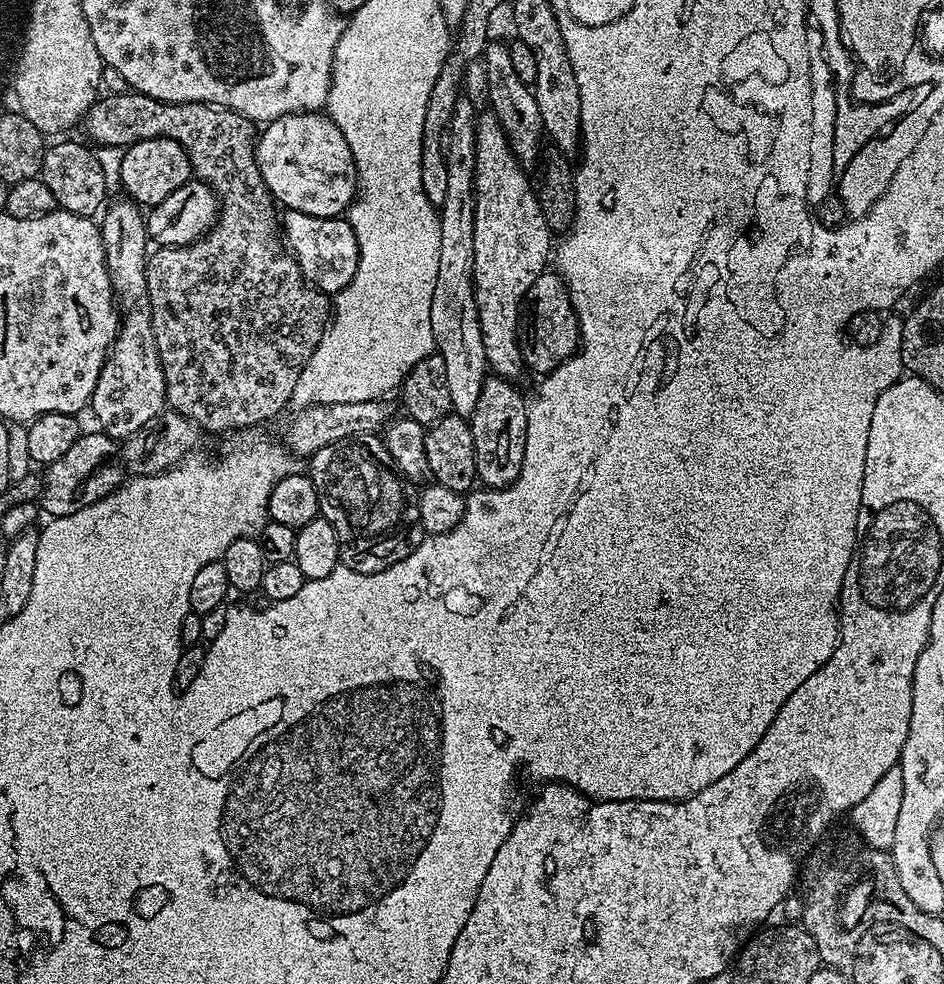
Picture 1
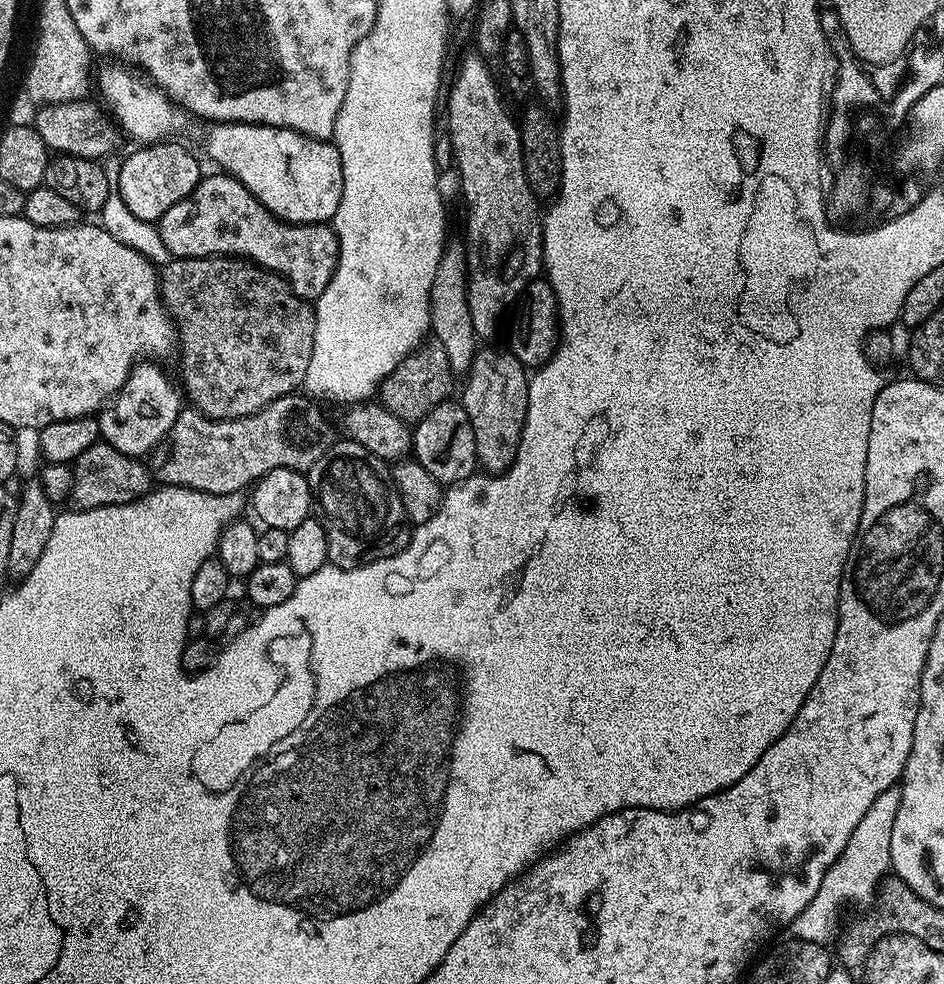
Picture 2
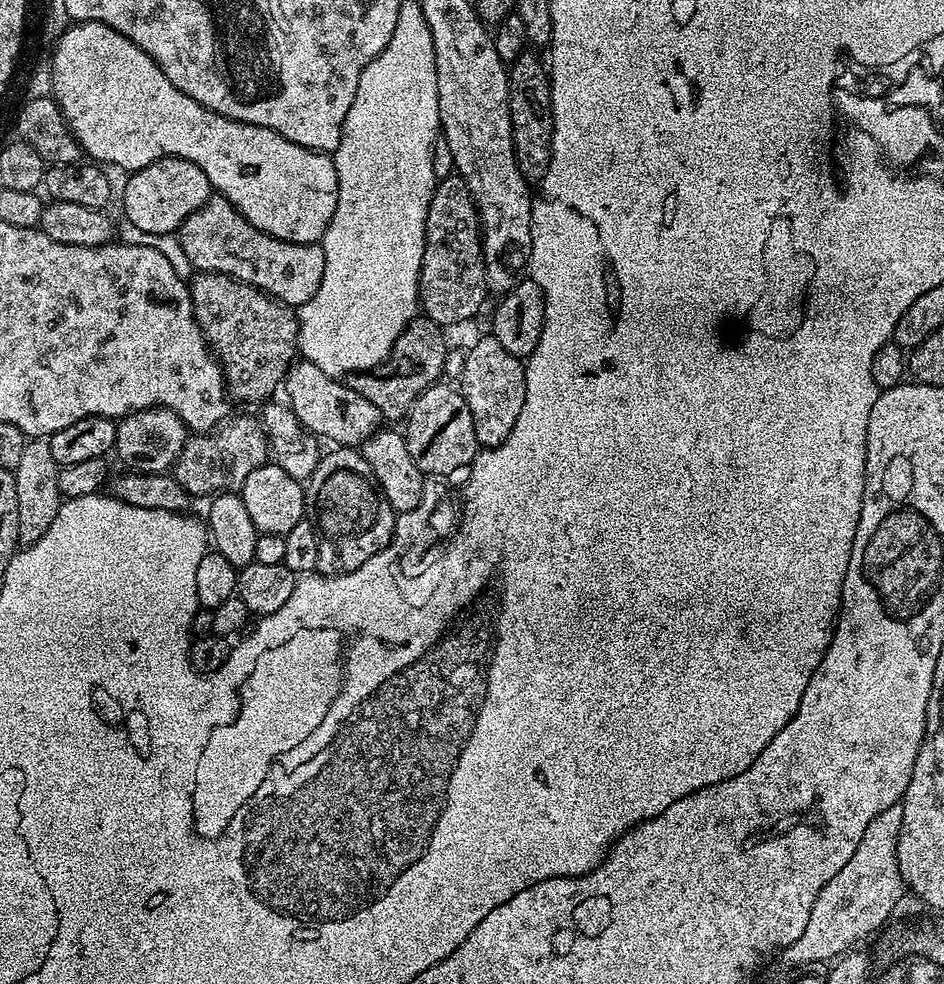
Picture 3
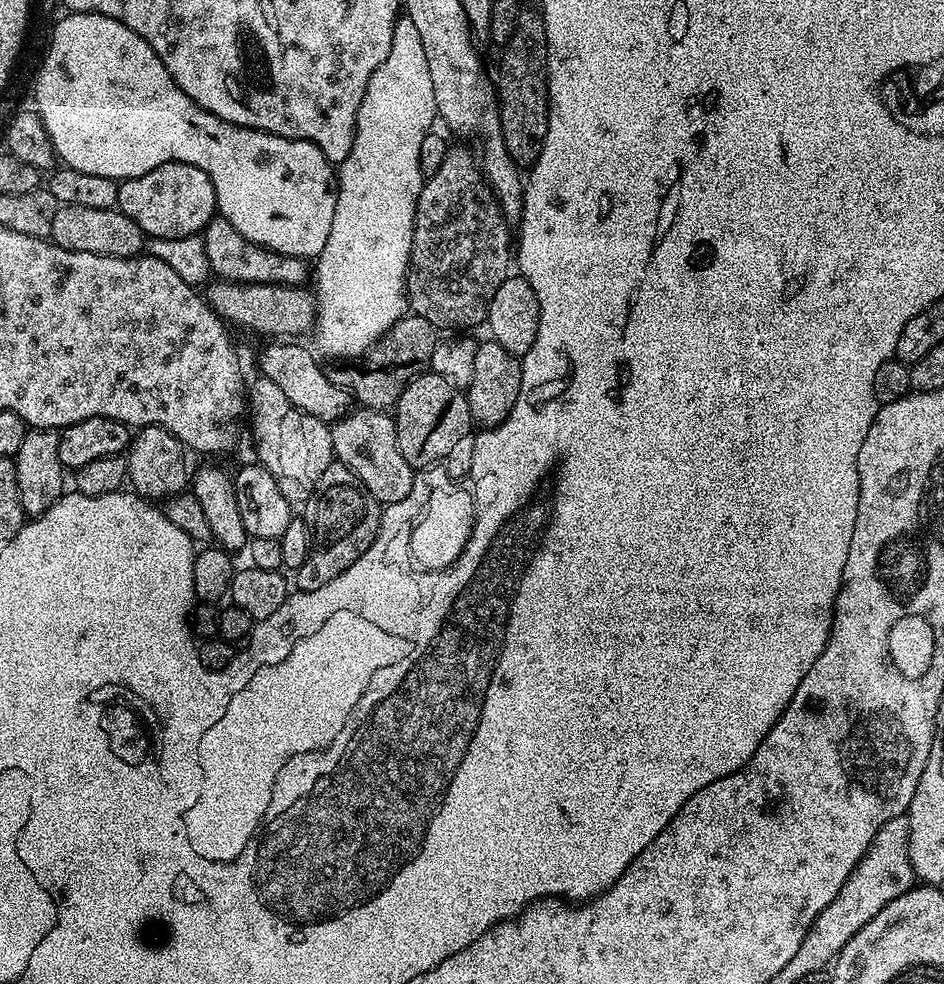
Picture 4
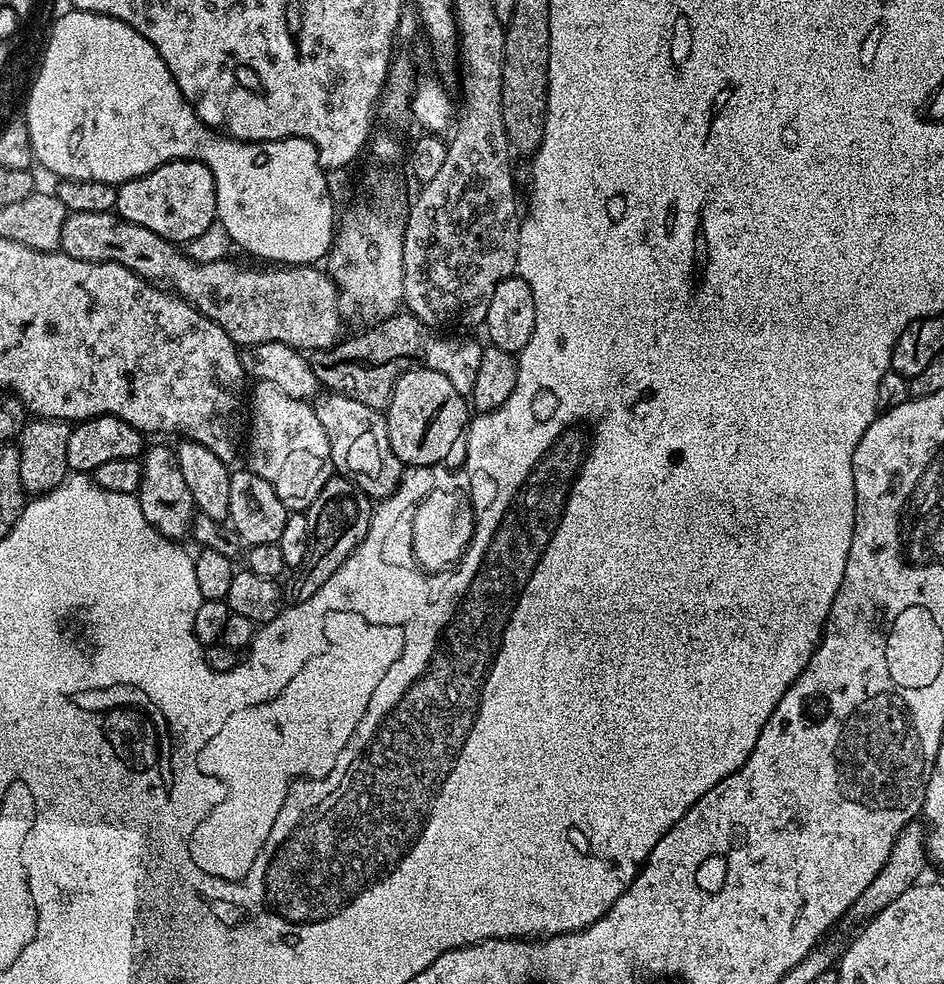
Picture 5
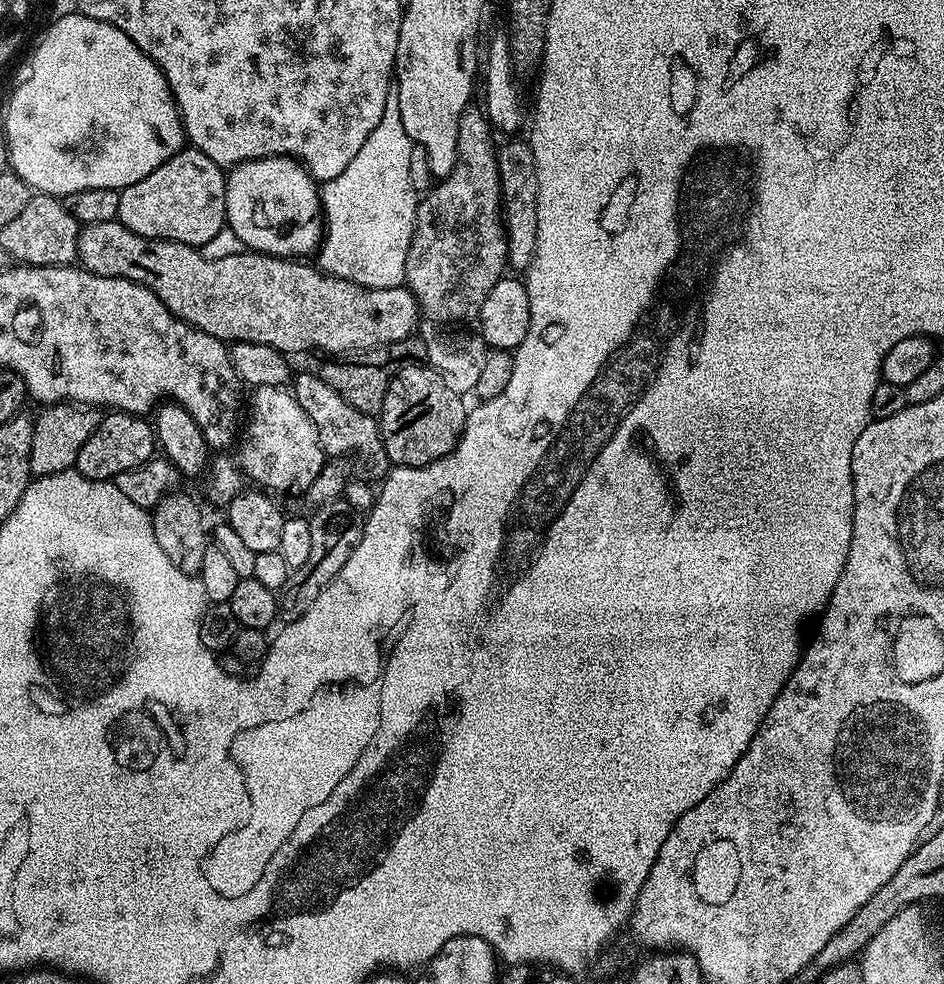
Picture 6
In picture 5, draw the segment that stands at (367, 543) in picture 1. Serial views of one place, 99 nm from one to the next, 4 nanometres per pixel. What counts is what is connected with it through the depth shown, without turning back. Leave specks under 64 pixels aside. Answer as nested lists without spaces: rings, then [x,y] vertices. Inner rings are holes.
[[[339,474],[327,477],[321,492],[306,509],[310,539],[306,558],[293,575],[296,576],[292,580],[293,601],[299,602],[313,596],[336,573],[338,566],[350,558],[352,551],[366,538],[373,511],[373,501],[357,484]]]

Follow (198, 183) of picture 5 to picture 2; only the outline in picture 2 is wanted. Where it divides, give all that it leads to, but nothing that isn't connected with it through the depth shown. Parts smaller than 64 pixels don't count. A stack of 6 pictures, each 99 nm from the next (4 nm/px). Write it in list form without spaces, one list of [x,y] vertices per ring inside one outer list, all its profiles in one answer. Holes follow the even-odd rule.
[[[161,142],[159,144],[145,144],[137,147],[120,164],[115,173],[118,178],[118,191],[122,194],[122,202],[126,202],[126,210],[134,214],[134,218],[142,218],[158,222],[170,206],[182,202],[198,186],[202,179],[200,164],[196,156],[188,148],[183,148],[176,142]]]

